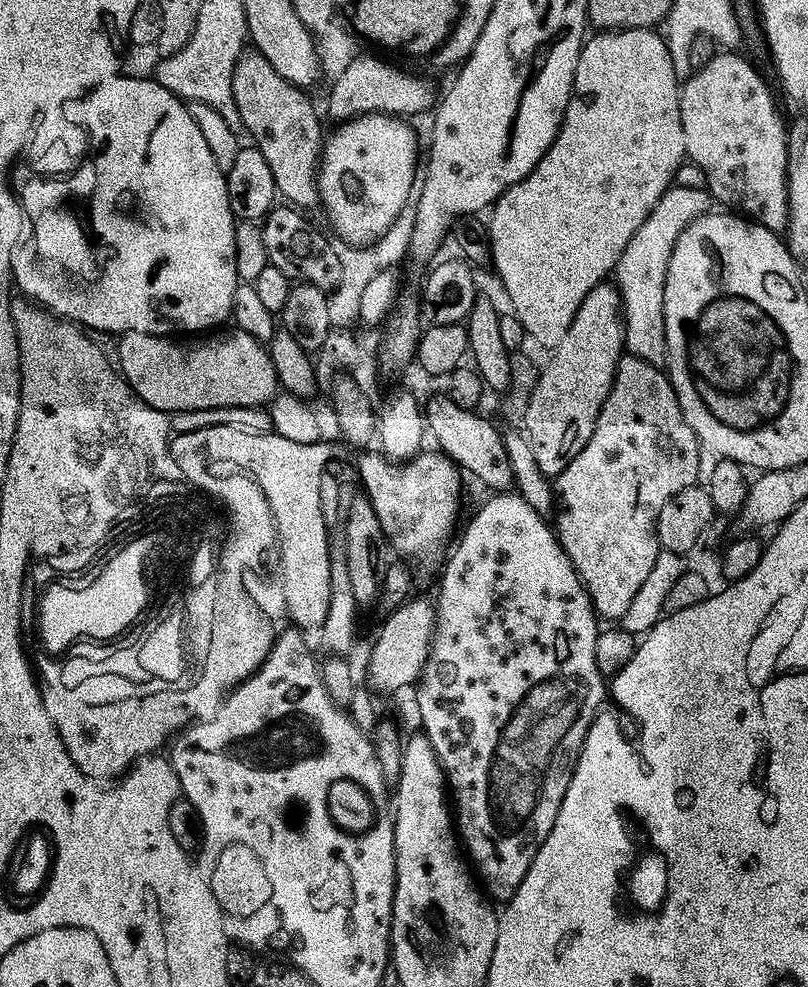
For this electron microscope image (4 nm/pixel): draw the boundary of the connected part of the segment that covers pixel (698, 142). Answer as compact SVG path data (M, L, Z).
M720 50L717 56L710 57L695 72L696 69L683 81L680 89L680 117L682 118L682 134L684 135L684 150L687 159L689 161L693 160L704 171L705 182L703 181L703 183L706 185L713 201L721 200L724 203L721 205L751 218L755 223L765 224L771 232L783 233L788 227L788 129L786 120L780 117L780 112L776 109L776 100L772 97L772 92L768 89L763 74L750 61L735 56L732 50Z

